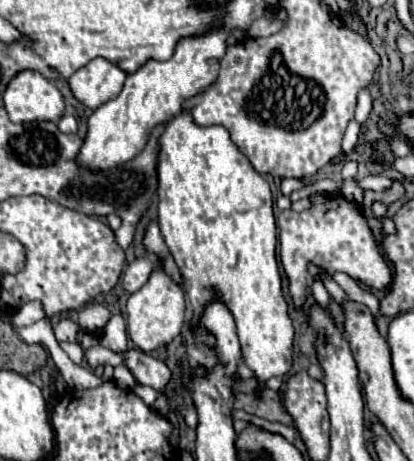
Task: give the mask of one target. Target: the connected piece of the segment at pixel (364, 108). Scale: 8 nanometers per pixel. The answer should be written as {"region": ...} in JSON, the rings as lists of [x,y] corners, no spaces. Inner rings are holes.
{"region":[[[362,90],[360,96],[358,96],[358,106],[356,106],[356,116],[354,116],[354,120],[362,126],[362,124],[368,120],[370,110],[372,110],[372,98],[370,98],[370,92],[368,92],[368,90]]]}

